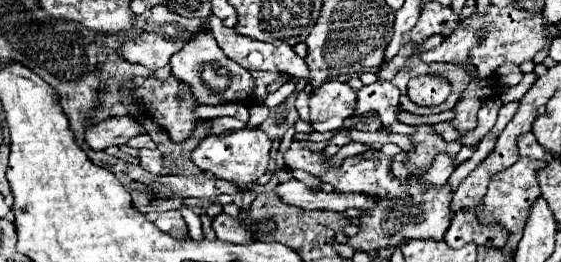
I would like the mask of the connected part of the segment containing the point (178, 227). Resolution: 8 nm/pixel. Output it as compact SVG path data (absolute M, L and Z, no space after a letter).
M166 211L166 213L160 213L158 219L156 219L156 227L176 239L186 239L188 235L188 227L180 215L180 211Z

